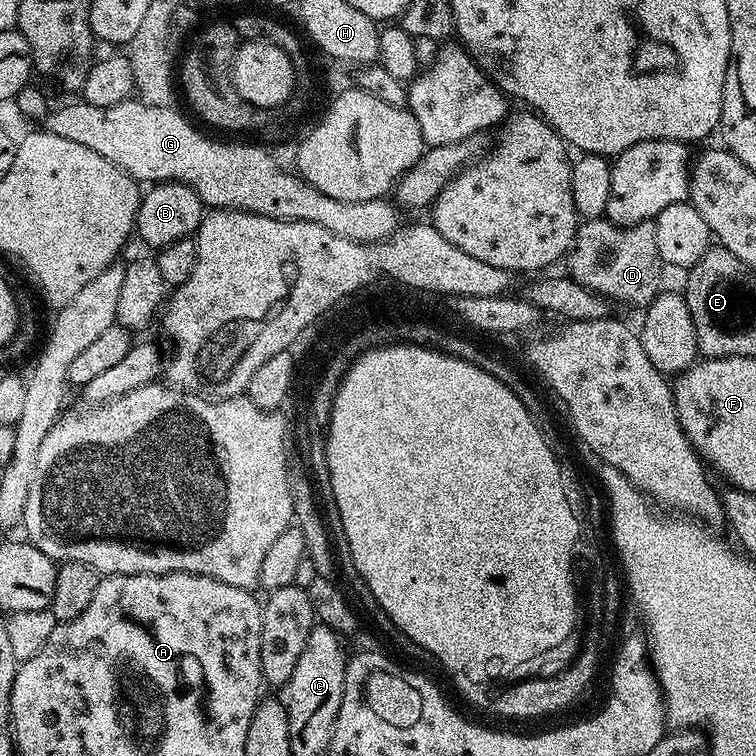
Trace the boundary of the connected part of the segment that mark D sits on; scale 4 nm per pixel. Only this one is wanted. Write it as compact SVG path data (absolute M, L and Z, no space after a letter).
M607 218L584 220L577 227L576 238L568 250L567 275L574 283L588 288L609 302L643 309L661 291L660 275L666 271L666 265L658 254L655 229L655 223L650 220L644 220L629 228L621 228Z

